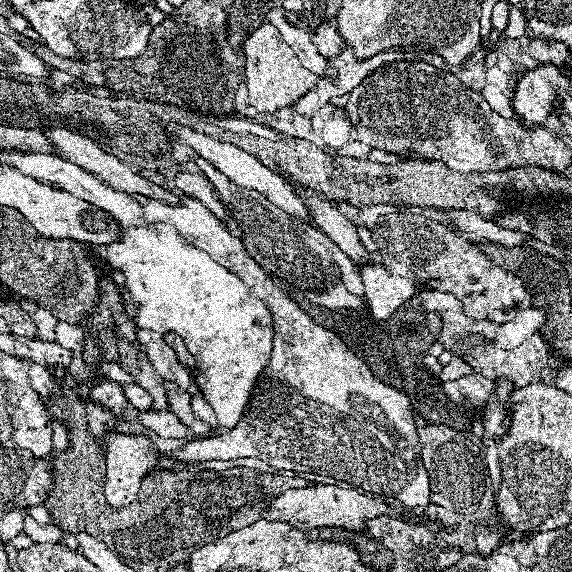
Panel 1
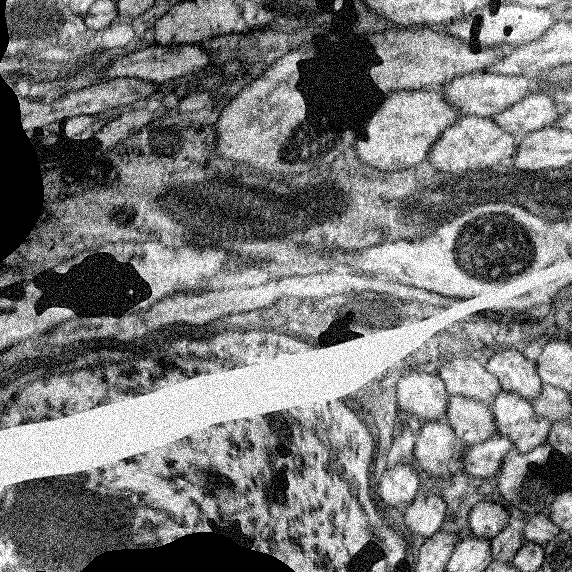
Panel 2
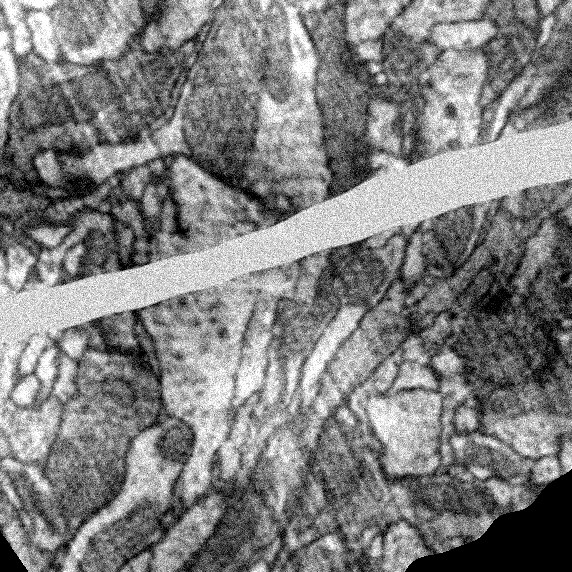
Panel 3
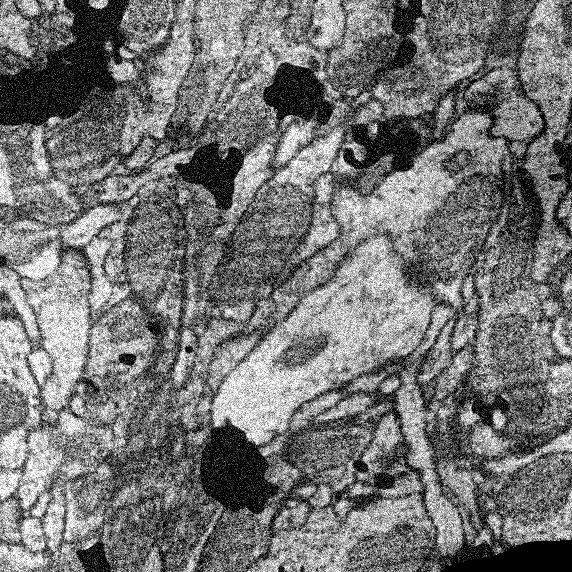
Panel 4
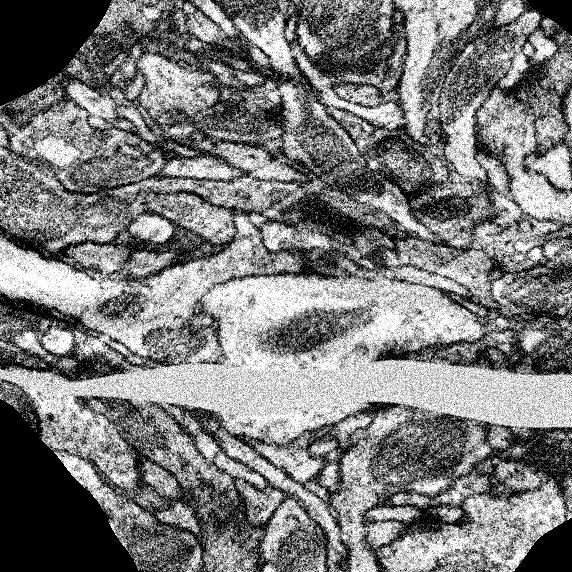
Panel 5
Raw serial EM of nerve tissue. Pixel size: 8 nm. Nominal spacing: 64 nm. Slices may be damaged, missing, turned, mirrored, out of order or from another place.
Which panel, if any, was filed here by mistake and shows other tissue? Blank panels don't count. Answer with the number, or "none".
2

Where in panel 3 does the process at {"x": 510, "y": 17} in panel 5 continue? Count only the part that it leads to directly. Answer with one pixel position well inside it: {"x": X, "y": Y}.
{"x": 500, "y": 491}

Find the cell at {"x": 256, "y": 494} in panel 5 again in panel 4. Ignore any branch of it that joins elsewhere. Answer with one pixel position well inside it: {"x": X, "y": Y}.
{"x": 453, "y": 377}

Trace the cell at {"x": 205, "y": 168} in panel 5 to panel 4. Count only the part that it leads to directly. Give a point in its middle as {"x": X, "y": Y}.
{"x": 297, "y": 136}

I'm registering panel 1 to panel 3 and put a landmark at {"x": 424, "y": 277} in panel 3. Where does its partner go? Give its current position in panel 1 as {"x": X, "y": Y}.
{"x": 351, "y": 226}

